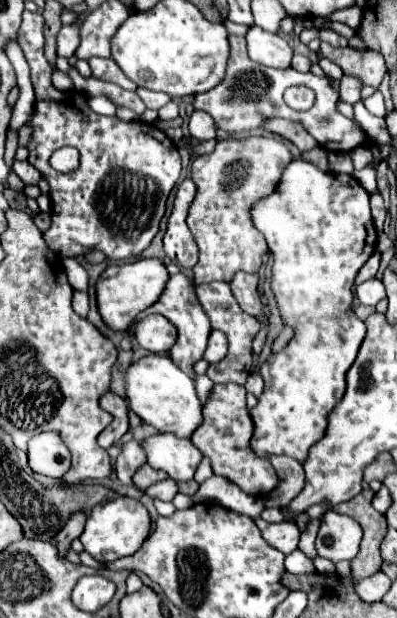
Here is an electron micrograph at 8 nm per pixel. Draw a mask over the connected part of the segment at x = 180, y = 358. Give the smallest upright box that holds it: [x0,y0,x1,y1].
[142,273,212,377]

